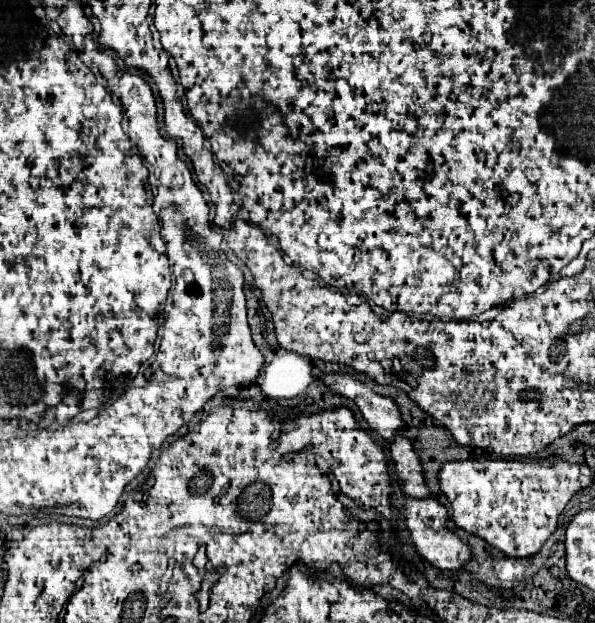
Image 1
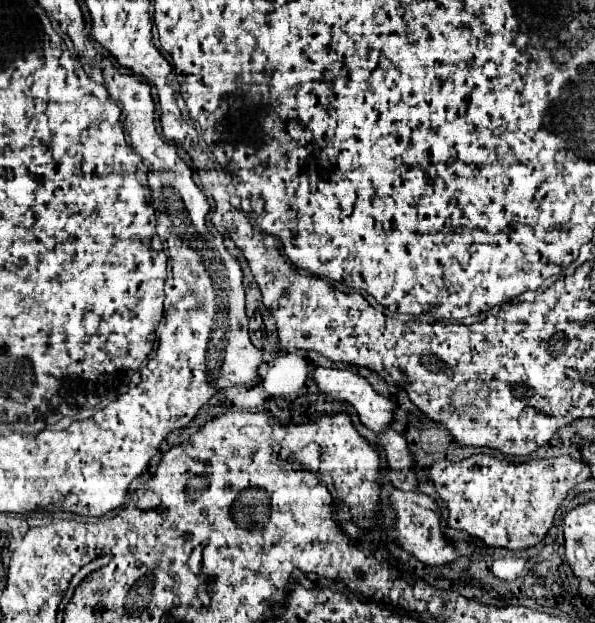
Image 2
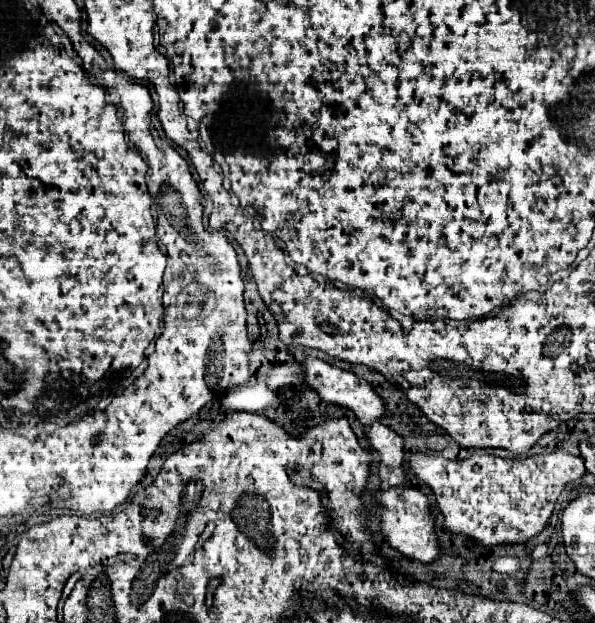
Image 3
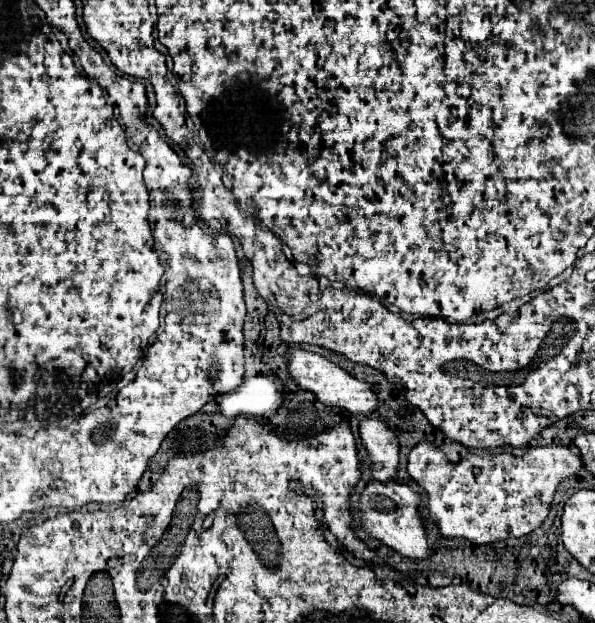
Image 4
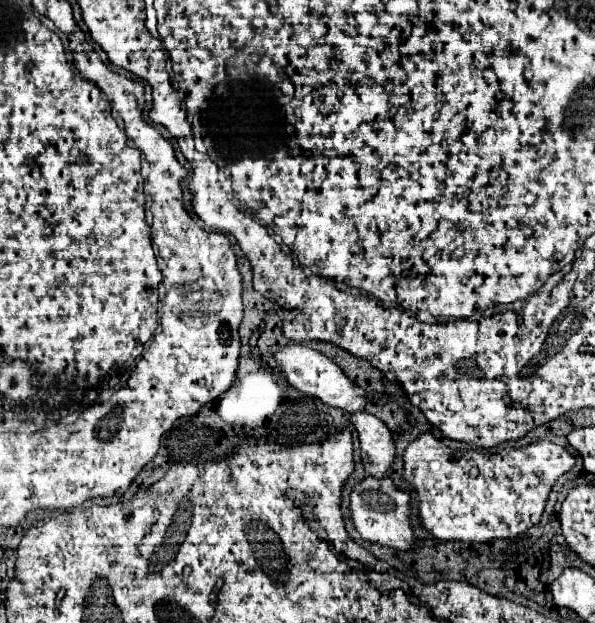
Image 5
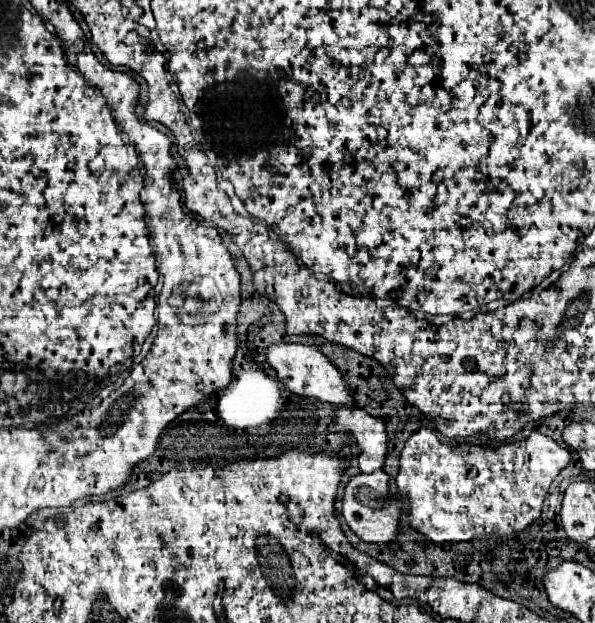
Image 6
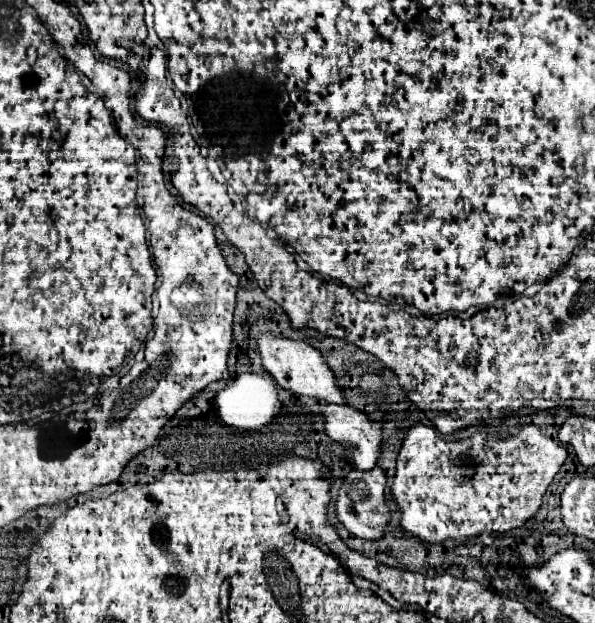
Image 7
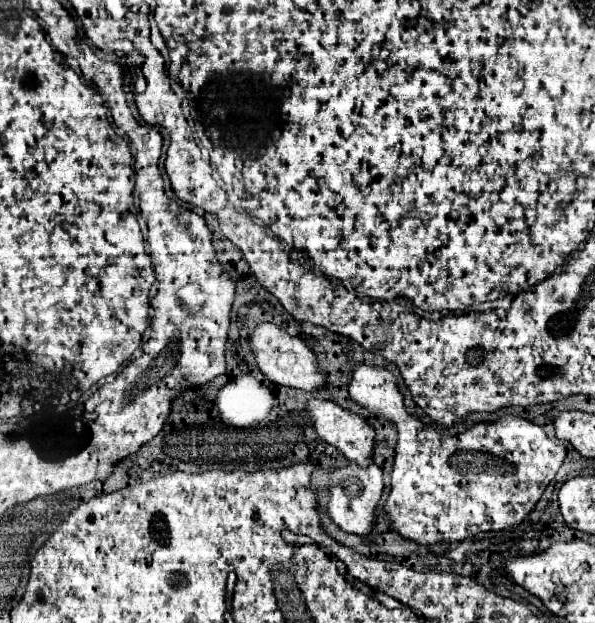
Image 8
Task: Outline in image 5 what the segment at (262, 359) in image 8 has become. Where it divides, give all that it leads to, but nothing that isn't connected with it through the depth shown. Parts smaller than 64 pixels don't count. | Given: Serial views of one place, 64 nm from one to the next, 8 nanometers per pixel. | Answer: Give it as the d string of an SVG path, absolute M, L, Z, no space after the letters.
M288 344L288 346L276 350L274 360L278 362L278 368L284 374L284 378L288 380L288 384L292 388L296 388L298 392L314 396L314 398L320 398L324 404L342 408L346 412L364 410L364 404L366 404L364 390L354 386L350 382L350 378L330 358L326 358L322 352L312 350L312 348L304 346L304 344Z

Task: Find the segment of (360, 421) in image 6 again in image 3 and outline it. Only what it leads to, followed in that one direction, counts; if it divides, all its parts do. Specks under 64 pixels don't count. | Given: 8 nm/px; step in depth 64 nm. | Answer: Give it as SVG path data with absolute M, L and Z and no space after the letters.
M380 422L366 426L366 438L372 450L376 450L380 456L380 472L378 472L380 480L390 486L404 484L402 438Z

